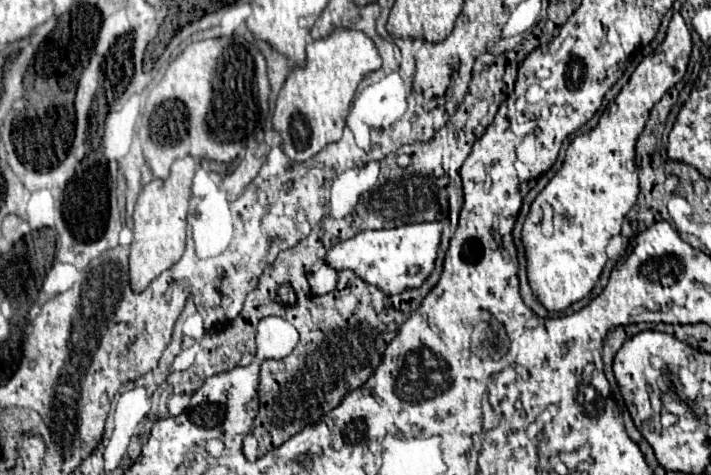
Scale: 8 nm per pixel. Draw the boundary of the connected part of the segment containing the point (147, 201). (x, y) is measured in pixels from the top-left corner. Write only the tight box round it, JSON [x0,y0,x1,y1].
[130,156,198,294]

